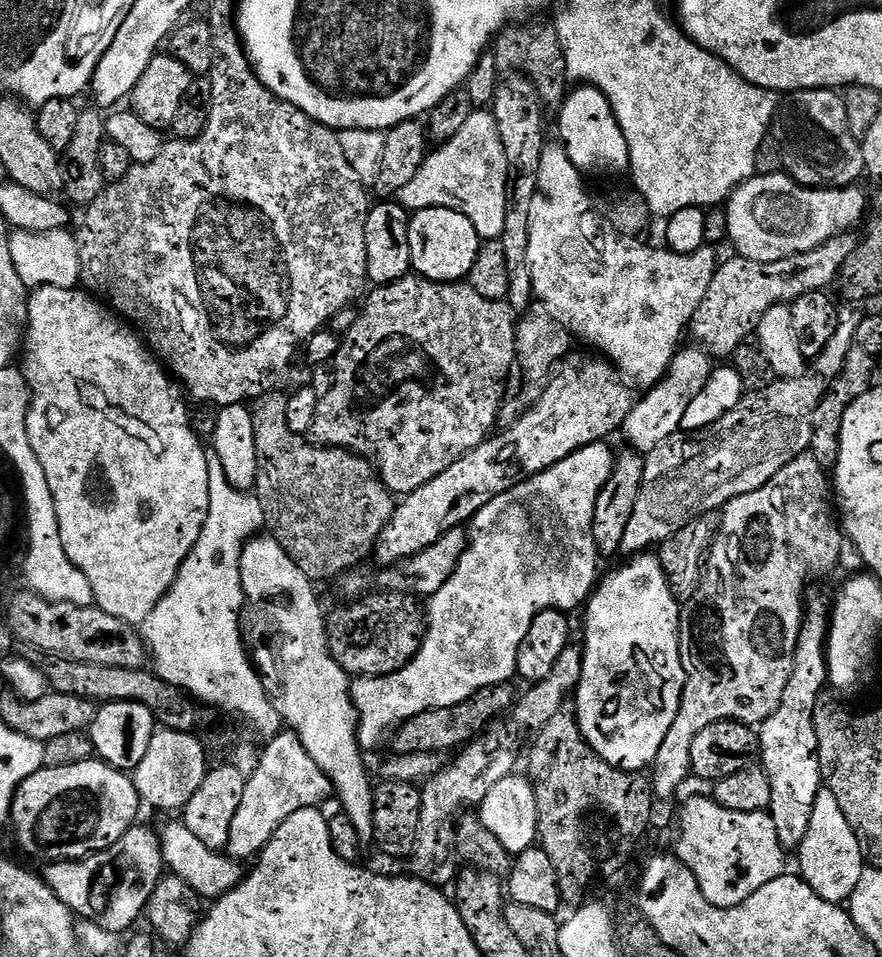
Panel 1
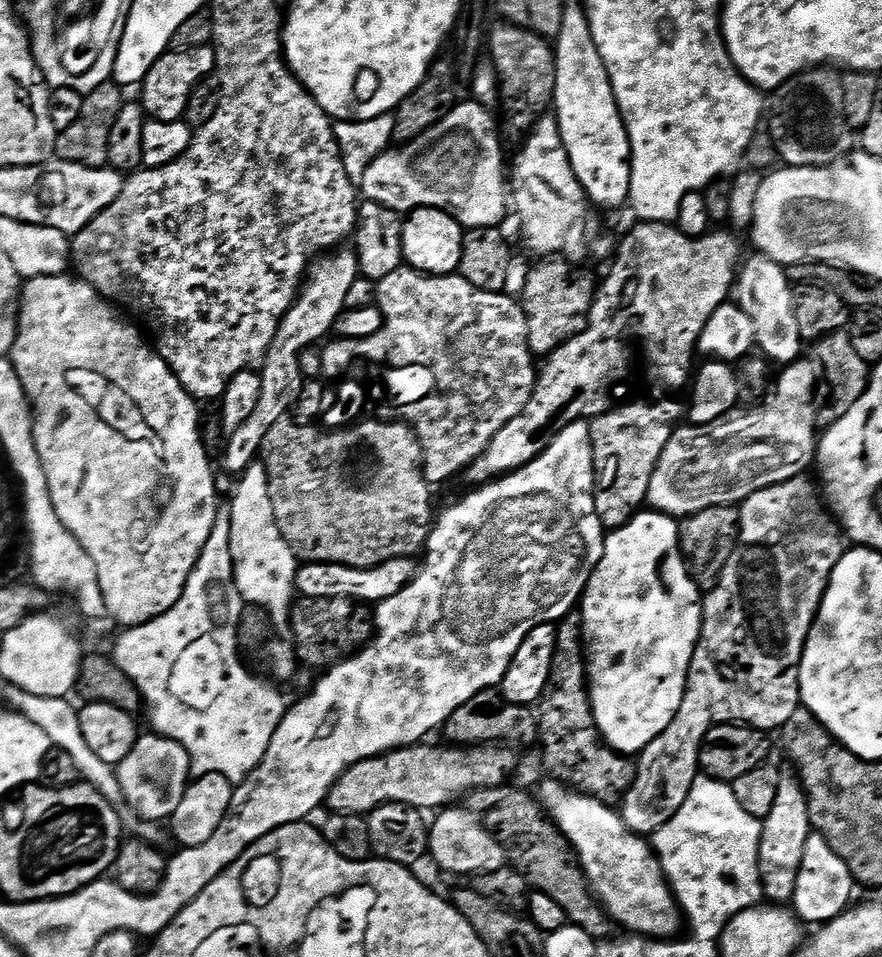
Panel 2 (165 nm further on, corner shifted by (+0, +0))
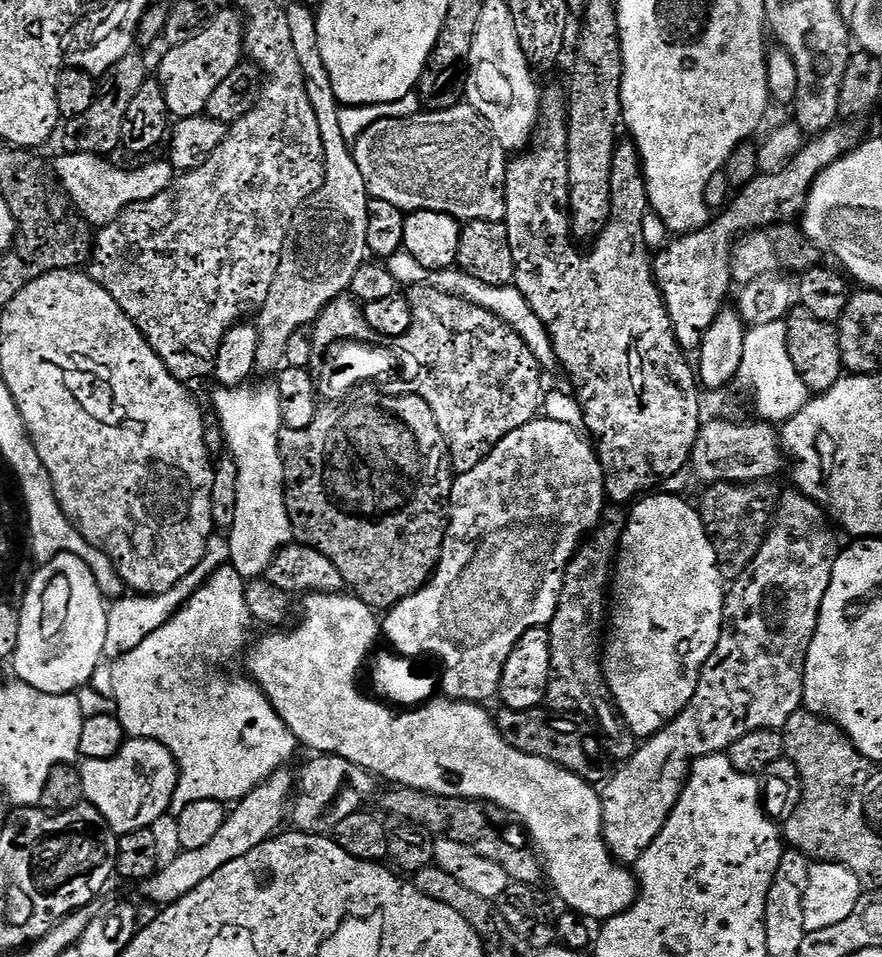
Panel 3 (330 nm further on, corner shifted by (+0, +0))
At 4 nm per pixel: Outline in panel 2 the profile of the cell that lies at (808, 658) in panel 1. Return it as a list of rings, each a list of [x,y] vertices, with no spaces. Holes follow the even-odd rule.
[[[781,775],[774,810],[770,810],[762,823],[764,829],[760,839],[760,881],[764,887],[763,899],[776,906],[784,906],[791,901],[796,889],[802,854],[806,850],[806,838],[814,835],[804,786],[795,775]]]

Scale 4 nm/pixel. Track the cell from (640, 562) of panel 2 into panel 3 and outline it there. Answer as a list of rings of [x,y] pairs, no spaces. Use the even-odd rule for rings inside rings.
[[[648,494],[637,499],[631,505],[632,513],[626,516],[624,531],[620,533],[620,546],[616,549],[614,557],[614,571],[610,581],[610,615],[606,620],[606,643],[602,648],[602,677],[615,707],[618,716],[626,725],[629,732],[637,738],[655,736],[661,732],[667,724],[676,719],[685,706],[690,702],[694,694],[697,682],[700,681],[700,672],[704,669],[704,663],[712,656],[712,651],[720,641],[720,627],[724,625],[724,602],[726,599],[726,578],[720,573],[720,563],[716,557],[716,551],[712,546],[712,540],[704,530],[699,511],[692,508],[676,494]]]

